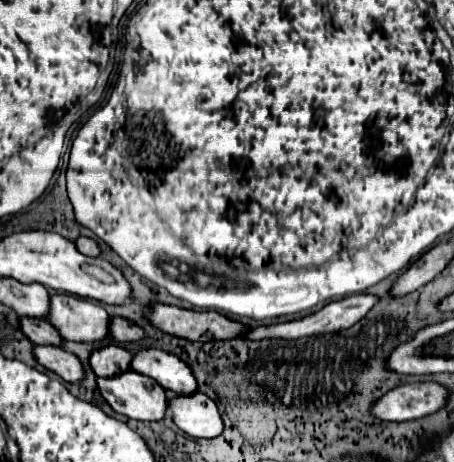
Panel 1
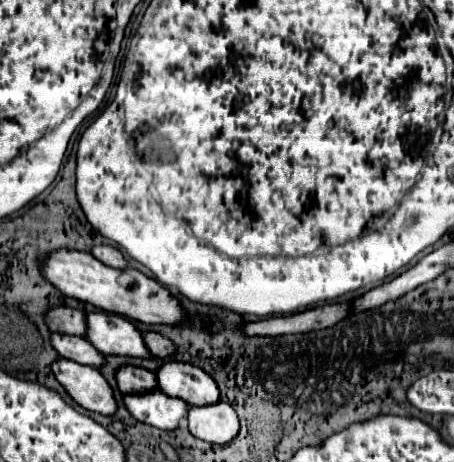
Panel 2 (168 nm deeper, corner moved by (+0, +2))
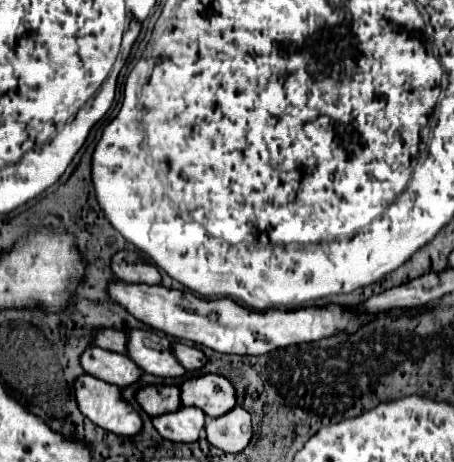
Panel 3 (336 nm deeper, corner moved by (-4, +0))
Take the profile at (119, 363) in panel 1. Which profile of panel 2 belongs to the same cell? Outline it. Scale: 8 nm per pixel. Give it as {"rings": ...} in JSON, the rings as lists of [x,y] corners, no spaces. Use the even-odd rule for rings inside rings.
{"rings":[[[120,366],[116,370],[116,382],[122,394],[136,394],[136,392],[148,392],[158,388],[156,376],[140,366]]]}

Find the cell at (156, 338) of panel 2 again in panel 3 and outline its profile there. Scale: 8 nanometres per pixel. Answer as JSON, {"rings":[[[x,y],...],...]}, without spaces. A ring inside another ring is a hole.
{"rings":[[[174,344],[174,352],[180,358],[180,364],[186,370],[200,370],[208,360],[204,356],[202,350],[194,348],[194,346],[186,346],[186,344]]]}

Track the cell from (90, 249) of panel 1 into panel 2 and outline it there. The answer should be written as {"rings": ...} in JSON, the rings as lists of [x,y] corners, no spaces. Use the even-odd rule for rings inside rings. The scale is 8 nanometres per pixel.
{"rings":[[[94,246],[92,248],[92,256],[98,258],[100,262],[104,262],[106,266],[112,266],[112,268],[126,268],[128,262],[124,260],[124,256],[114,248],[114,246]]]}

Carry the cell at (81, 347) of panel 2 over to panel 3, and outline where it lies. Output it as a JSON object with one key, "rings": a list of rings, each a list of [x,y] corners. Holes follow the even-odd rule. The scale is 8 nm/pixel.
{"rings":[[[98,346],[88,348],[82,354],[80,362],[82,362],[82,368],[90,376],[96,376],[96,378],[110,382],[114,386],[120,386],[120,388],[136,384],[144,374],[144,370],[138,368],[128,356],[120,356],[116,352],[102,350]]]}

